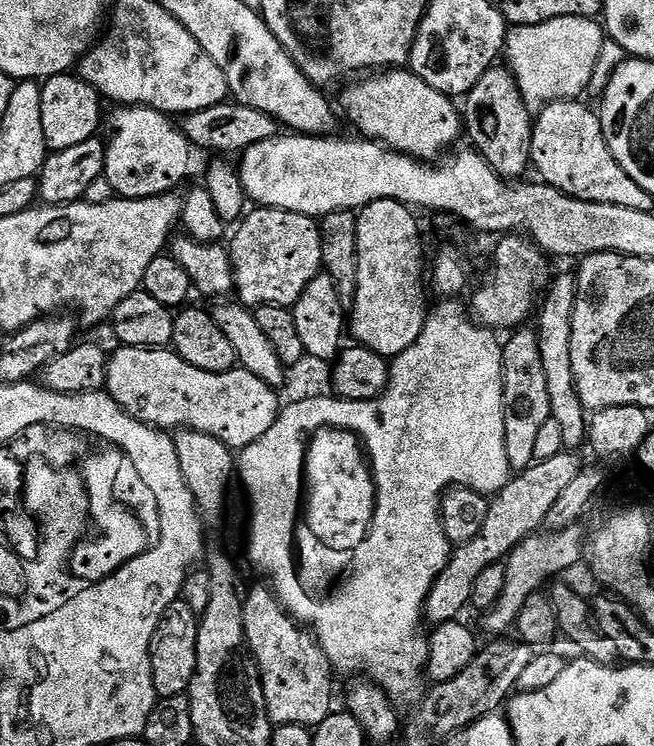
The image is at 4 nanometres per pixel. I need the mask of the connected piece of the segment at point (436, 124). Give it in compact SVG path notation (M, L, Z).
M388 70L364 79L368 78L357 88L345 87L339 104L342 112L344 107L349 122L360 131L357 133L363 139L375 140L396 152L413 156L415 160L436 162L462 136L462 112L457 101L422 82L415 72Z

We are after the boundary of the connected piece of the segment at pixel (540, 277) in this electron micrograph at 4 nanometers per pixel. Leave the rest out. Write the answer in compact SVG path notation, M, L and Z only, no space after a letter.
M508 234L497 240L500 241L497 242L496 253L492 256L492 281L482 285L473 294L470 315L485 328L515 330L533 319L538 301L550 283L550 260L527 235Z

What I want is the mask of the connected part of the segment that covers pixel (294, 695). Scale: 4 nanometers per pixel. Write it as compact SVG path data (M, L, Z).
M252 588L243 597L244 609L242 622L244 623L244 643L256 662L260 671L262 690L266 698L266 710L273 725L293 724L309 730L315 729L317 724L334 711L332 705L332 676L333 666L326 658L319 640L307 627L301 626L290 615L287 607L282 603L279 595L275 596L268 588Z

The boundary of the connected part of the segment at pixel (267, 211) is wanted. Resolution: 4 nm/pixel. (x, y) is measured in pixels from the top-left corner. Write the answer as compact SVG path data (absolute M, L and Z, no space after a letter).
M257 207L252 211L239 221L240 229L230 243L235 299L251 310L263 304L291 308L313 278L321 275L320 225L311 216L277 208Z

